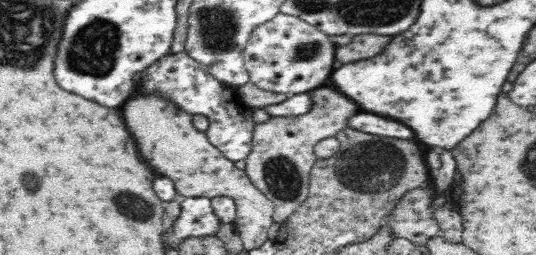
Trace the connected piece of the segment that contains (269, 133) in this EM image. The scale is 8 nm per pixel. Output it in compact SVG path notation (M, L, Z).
M330 84L311 90L311 95L313 105L309 113L291 117L270 117L262 124L256 123L252 137L252 151L245 158L245 173L252 184L274 203L273 217L279 223L283 223L292 213L295 213L308 198L309 176L312 167L319 159L315 155L317 144L324 138L335 137L343 128L348 127L348 123L356 113L362 112L360 106L347 93L343 93Z

